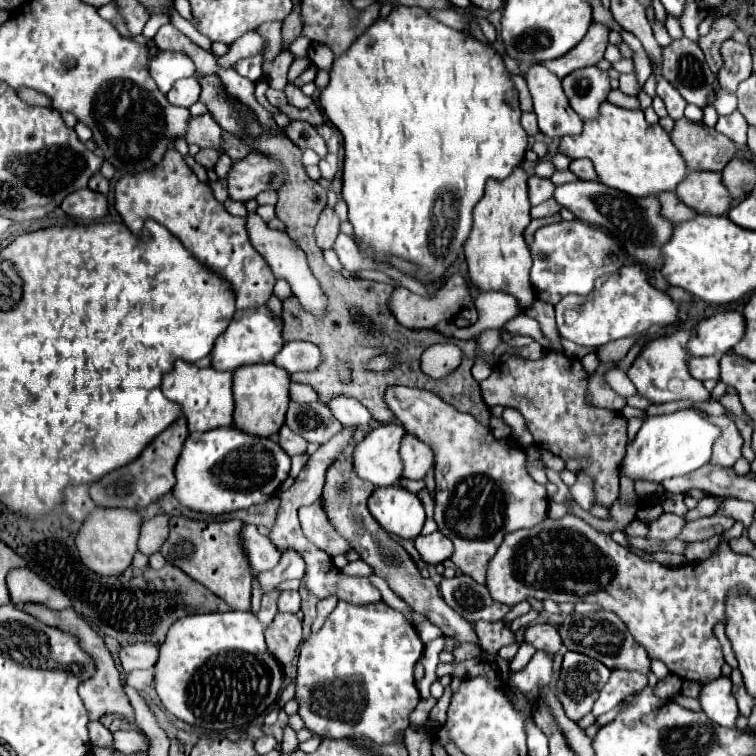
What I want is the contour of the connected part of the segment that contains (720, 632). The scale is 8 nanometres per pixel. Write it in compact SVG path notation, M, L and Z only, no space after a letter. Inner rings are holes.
M716 624L716 636L718 636L718 640L720 640L720 644L722 644L722 650L724 650L724 660L730 664L730 668L734 670L734 668L738 668L738 660L734 658L734 650L732 650L732 646L730 646L730 640L728 640L728 636L726 636L726 632L724 632L724 624Z

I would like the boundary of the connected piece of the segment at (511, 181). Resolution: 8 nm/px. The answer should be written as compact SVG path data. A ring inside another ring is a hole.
M516 168L506 180L488 180L484 198L474 208L474 226L464 244L466 262L468 262L468 278L470 286L476 292L506 292L512 294L518 302L520 314L526 314L536 294L532 292L530 284L530 250L522 238L524 228L530 224L530 202L528 202L528 188L526 188L526 172Z

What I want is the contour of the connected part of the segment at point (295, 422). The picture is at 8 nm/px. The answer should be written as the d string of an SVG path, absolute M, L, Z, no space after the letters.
M290 402L286 424L290 426L292 432L318 446L326 444L332 436L336 436L336 432L344 428L322 402L310 402L310 404Z

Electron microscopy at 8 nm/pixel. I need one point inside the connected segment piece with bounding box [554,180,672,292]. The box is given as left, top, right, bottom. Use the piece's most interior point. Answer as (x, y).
(635, 222)

